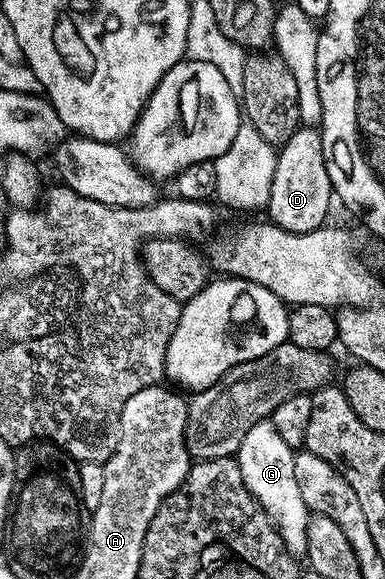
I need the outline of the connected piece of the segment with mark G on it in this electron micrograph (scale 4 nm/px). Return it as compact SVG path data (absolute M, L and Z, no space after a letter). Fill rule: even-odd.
M266 421L247 429L235 458L247 489L257 498L259 505L275 525L287 549L295 557L304 557L307 553L307 525L311 512L303 501L299 481L295 481L294 448L289 447L283 437L279 437L279 429L275 429L272 421Z

